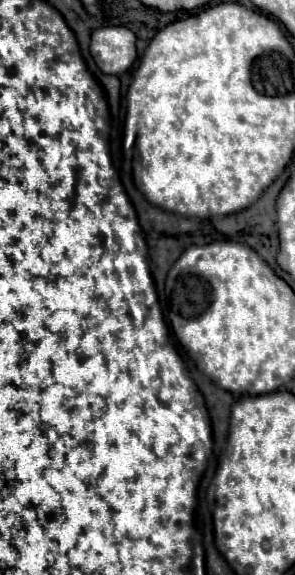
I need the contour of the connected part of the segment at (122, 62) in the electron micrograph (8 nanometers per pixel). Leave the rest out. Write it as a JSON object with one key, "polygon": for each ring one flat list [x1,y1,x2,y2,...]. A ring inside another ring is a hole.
{"polygon":[[101,27,91,35,89,47,97,67,107,75,129,71,138,59,136,36,127,27]]}

